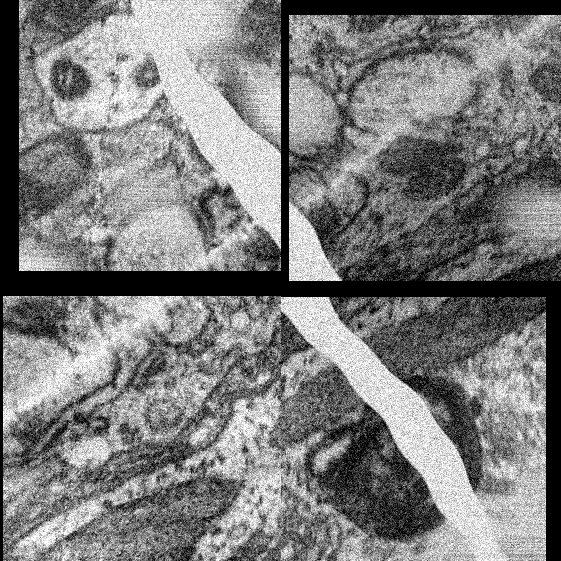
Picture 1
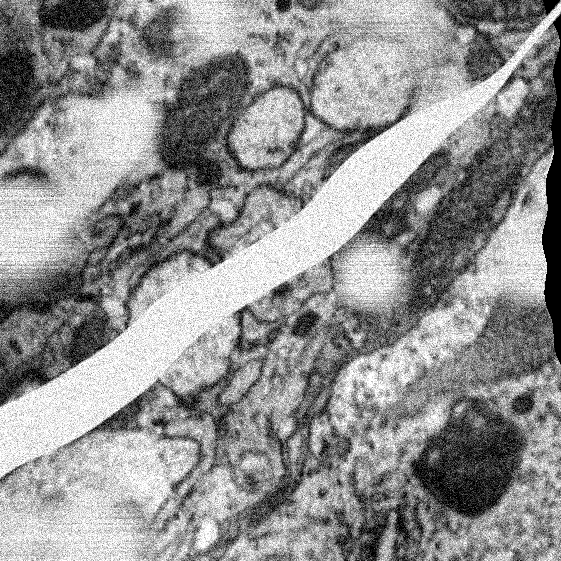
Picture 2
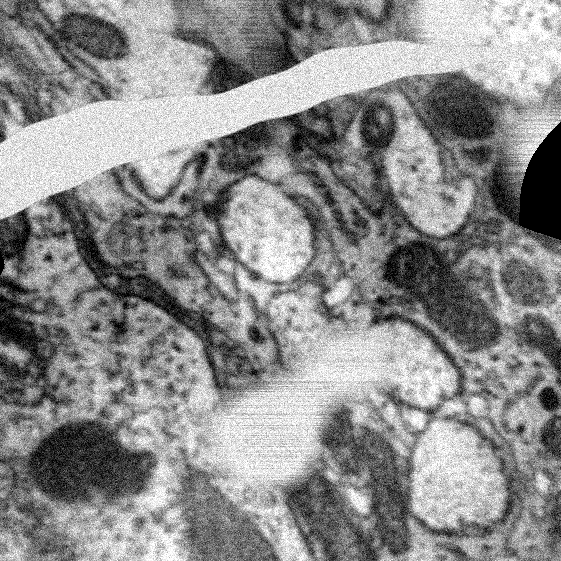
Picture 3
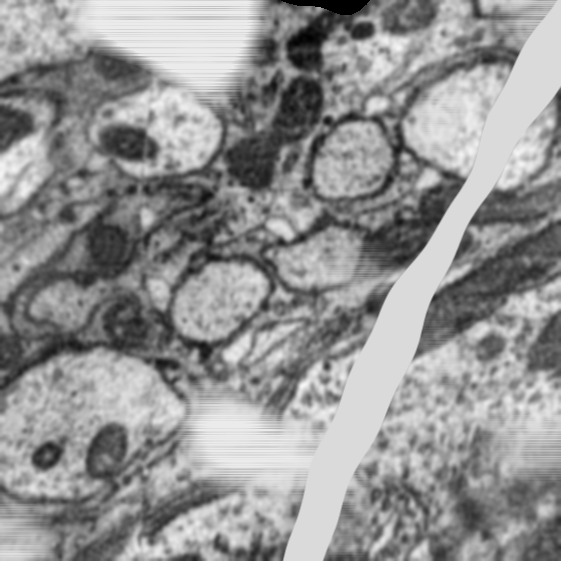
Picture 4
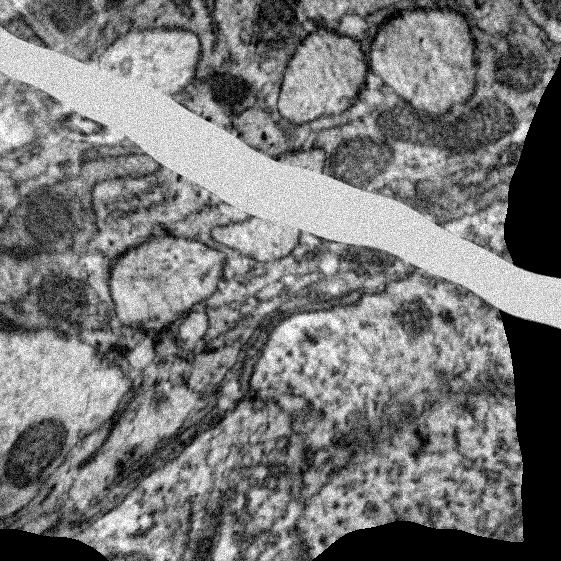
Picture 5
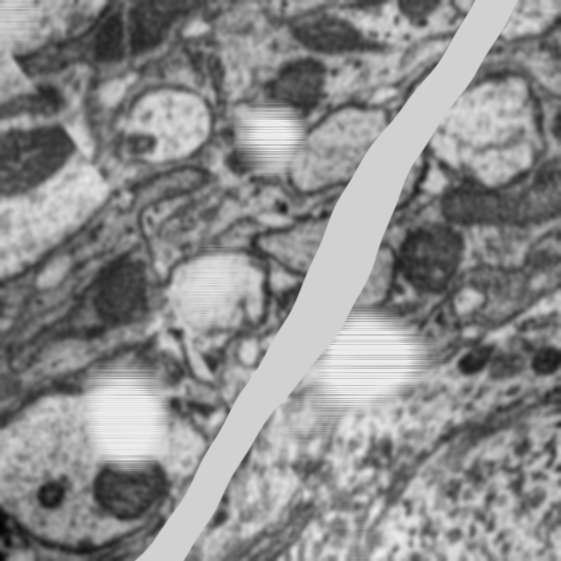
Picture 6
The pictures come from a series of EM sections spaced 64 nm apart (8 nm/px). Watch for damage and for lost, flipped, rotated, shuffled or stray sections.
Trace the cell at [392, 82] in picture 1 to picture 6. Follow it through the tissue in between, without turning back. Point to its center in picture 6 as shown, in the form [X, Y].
[487, 132]

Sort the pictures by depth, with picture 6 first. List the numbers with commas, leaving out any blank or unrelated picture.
6, 5, 4, 3, 2, 1

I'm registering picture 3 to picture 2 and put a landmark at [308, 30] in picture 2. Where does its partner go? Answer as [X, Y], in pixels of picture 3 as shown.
[522, 422]

